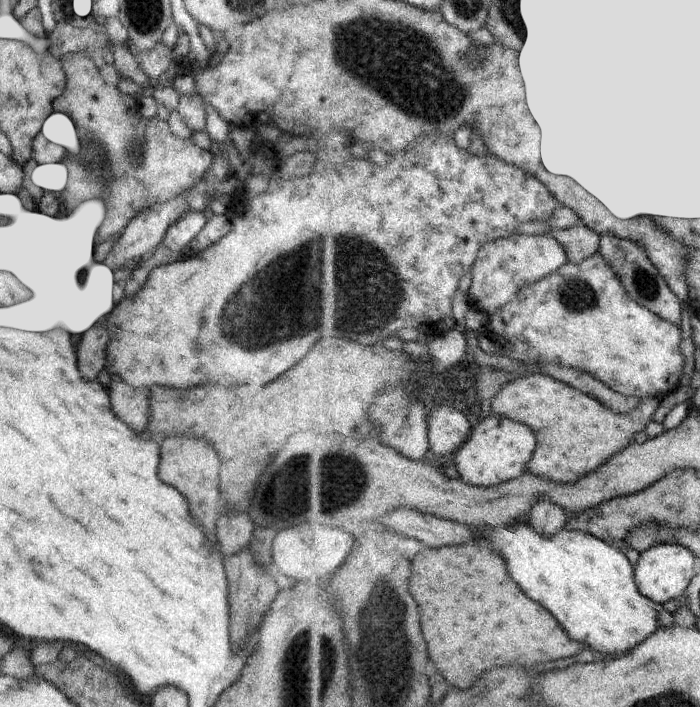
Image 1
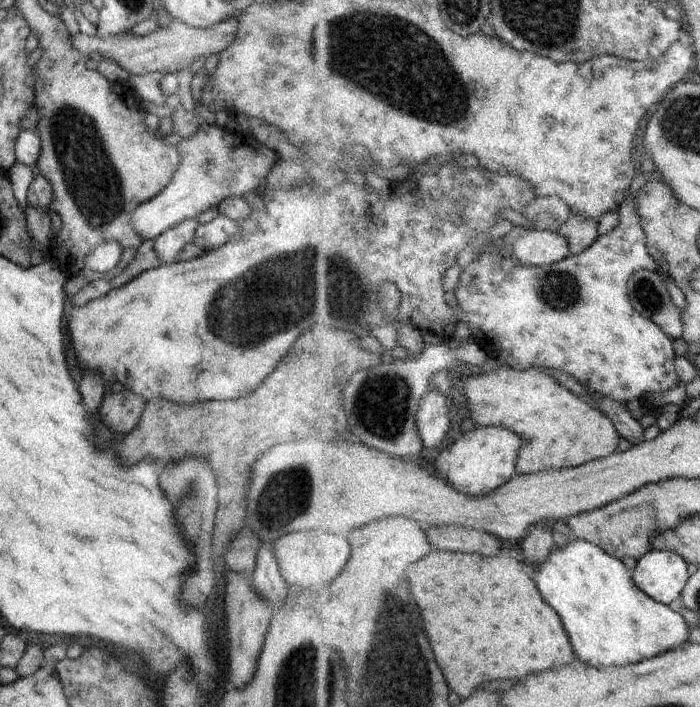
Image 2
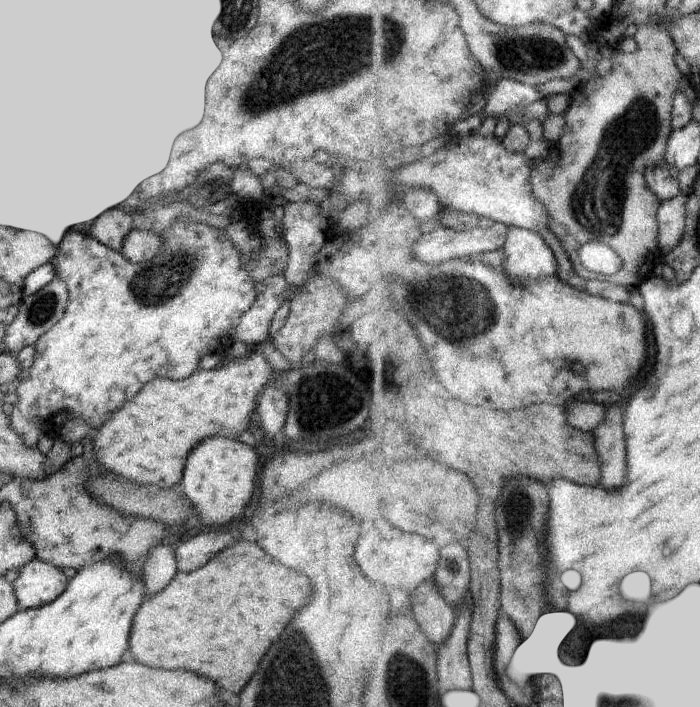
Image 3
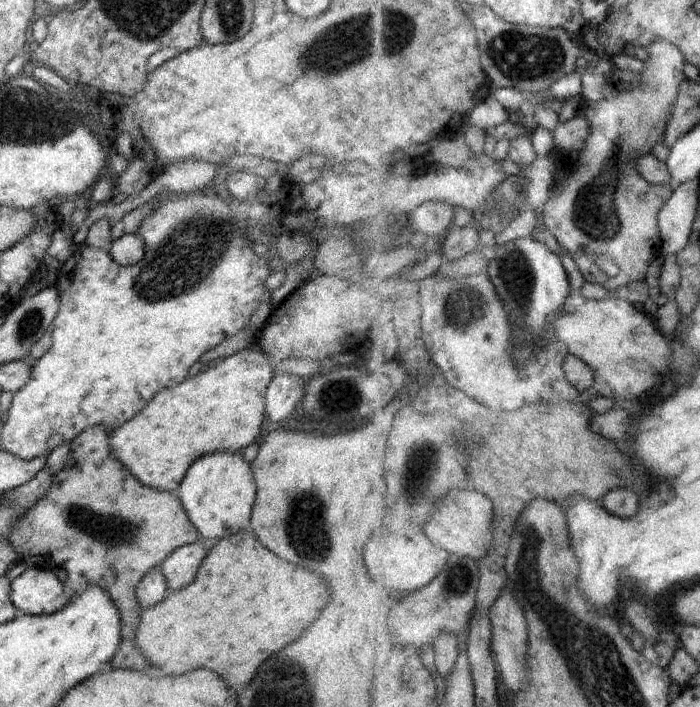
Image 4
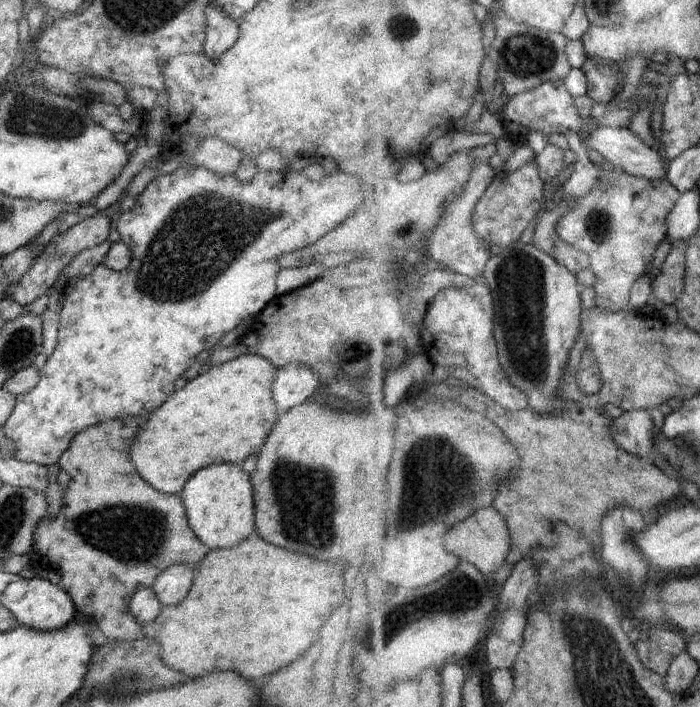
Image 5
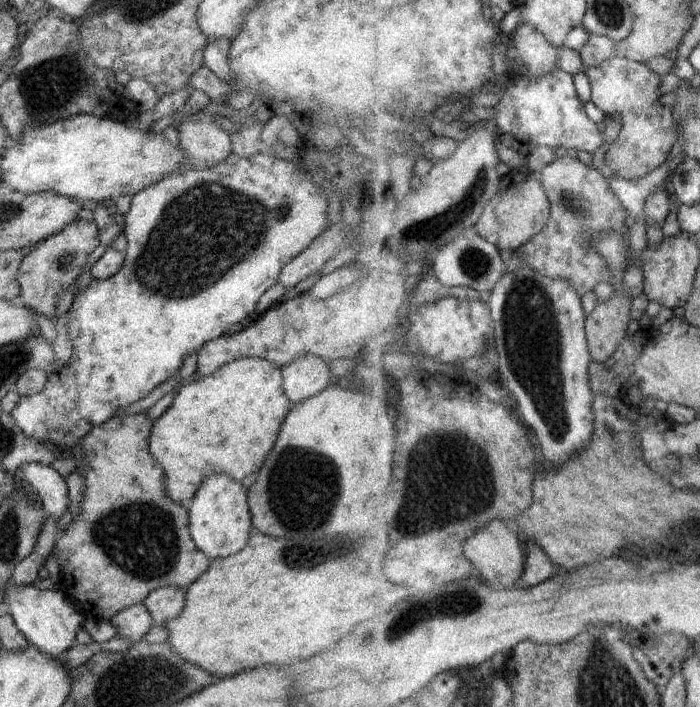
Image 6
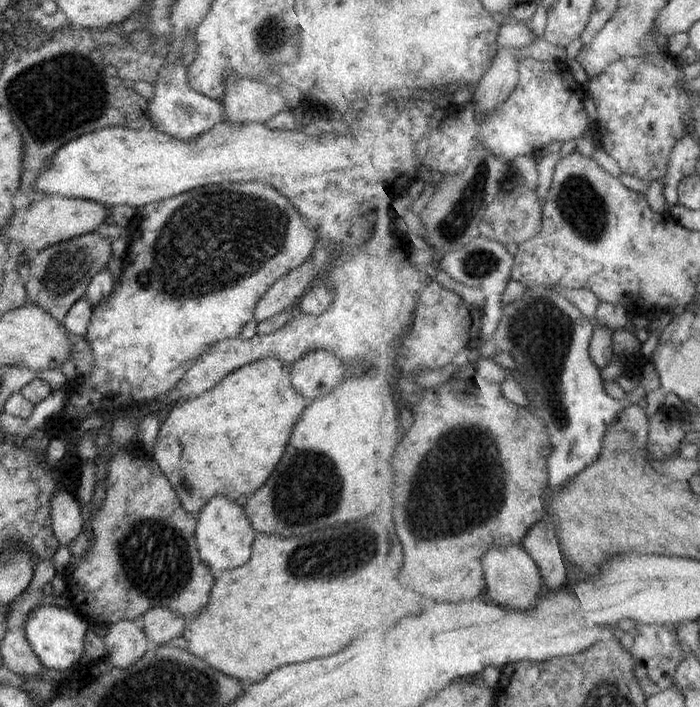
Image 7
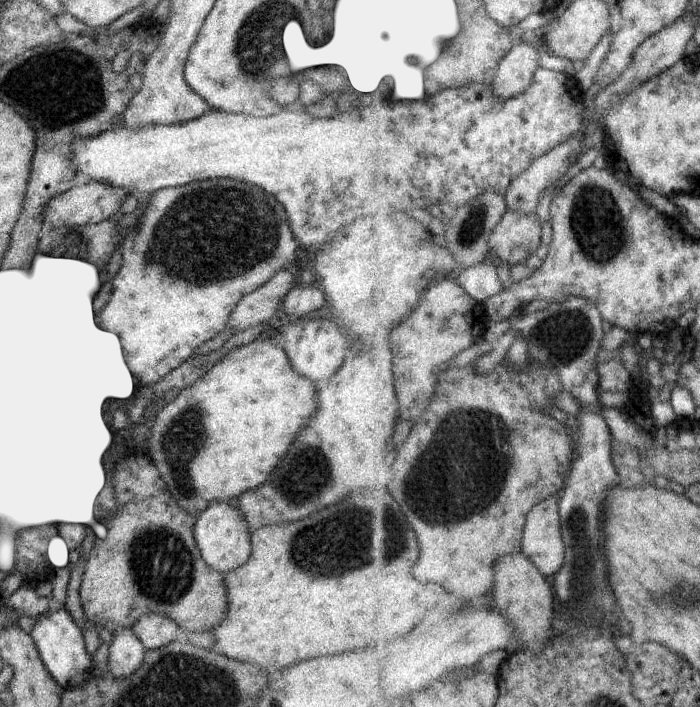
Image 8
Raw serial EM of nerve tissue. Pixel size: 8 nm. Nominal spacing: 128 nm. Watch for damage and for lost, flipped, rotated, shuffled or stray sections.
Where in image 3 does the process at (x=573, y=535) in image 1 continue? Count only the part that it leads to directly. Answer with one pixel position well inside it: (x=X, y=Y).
(x=88, y=628)

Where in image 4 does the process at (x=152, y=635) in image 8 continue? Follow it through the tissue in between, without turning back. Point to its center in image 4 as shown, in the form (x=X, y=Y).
(x=180, y=568)

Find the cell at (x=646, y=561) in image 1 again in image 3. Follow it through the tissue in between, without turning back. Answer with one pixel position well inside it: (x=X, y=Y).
(x=39, y=584)

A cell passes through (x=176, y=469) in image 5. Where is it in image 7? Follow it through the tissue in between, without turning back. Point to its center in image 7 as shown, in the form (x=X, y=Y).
(x=225, y=445)

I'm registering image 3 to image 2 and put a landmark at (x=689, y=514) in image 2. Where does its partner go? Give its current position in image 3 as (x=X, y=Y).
(x=10, y=514)

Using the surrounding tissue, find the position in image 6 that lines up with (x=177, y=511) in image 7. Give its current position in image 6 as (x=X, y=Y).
(x=173, y=503)

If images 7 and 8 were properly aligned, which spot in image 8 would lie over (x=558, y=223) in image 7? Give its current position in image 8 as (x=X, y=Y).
(x=562, y=231)

